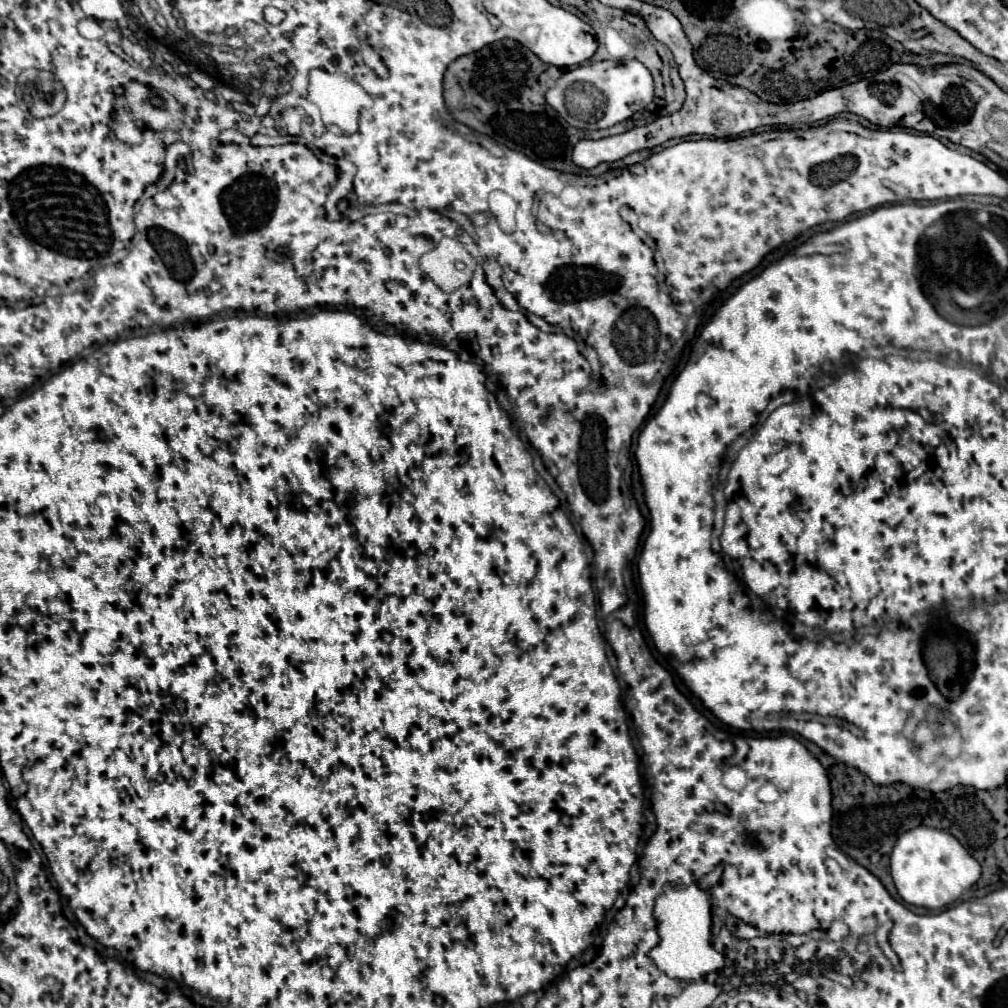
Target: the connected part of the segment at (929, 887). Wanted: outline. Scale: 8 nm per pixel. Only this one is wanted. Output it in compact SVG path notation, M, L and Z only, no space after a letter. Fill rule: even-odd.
M918 826L896 840L890 856L890 874L904 902L938 910L956 902L970 886L974 886L980 880L982 868L950 832Z

